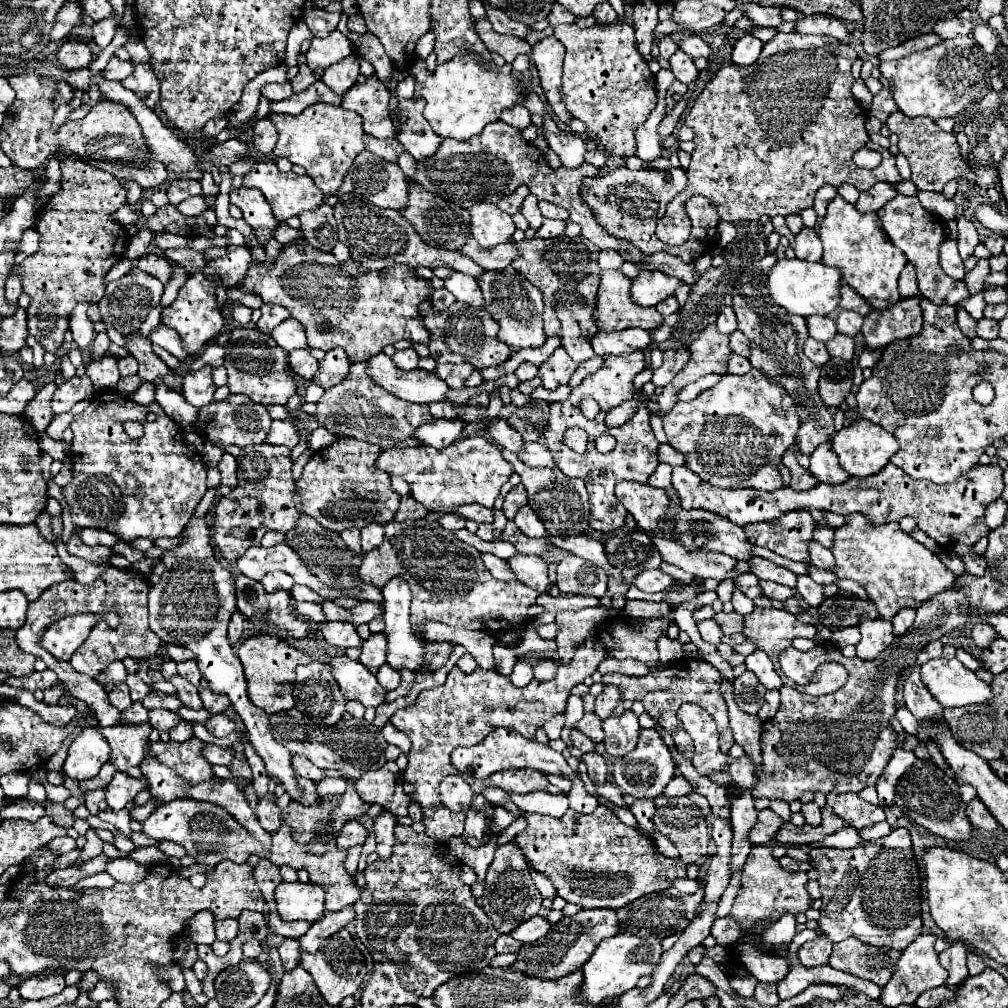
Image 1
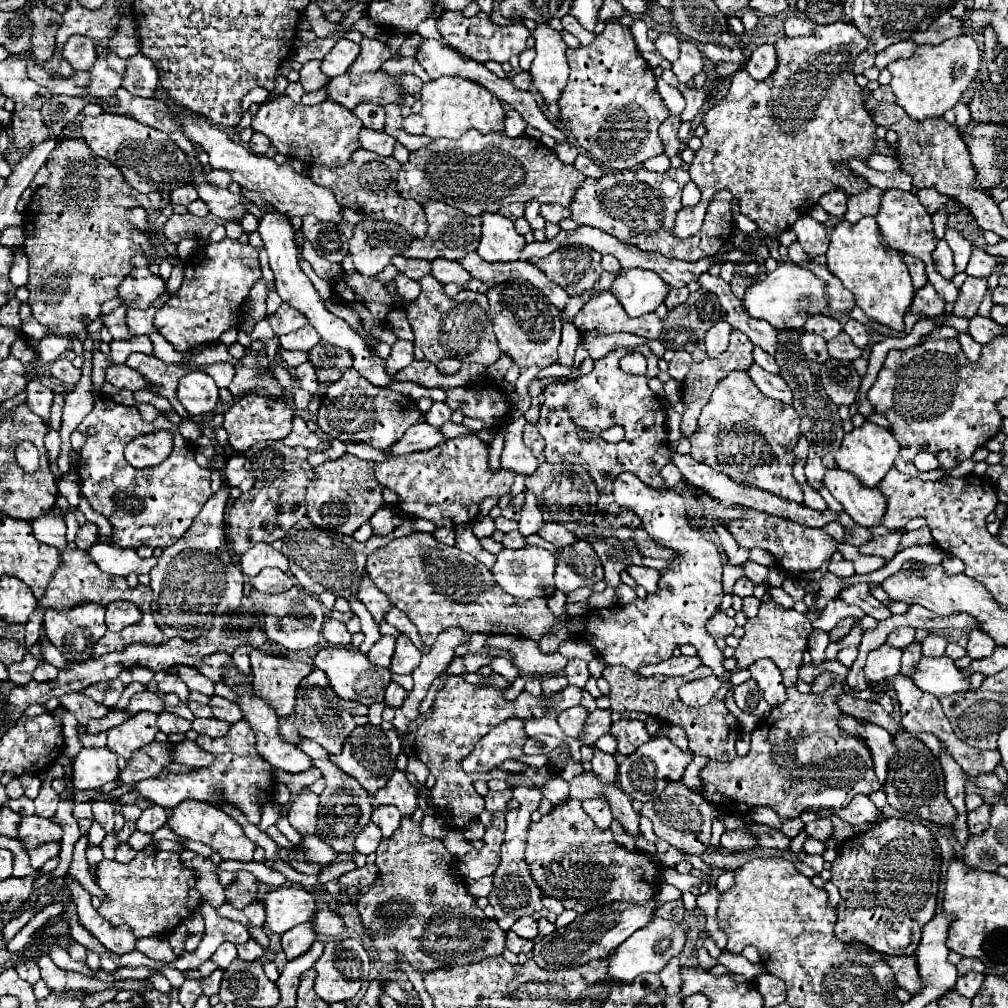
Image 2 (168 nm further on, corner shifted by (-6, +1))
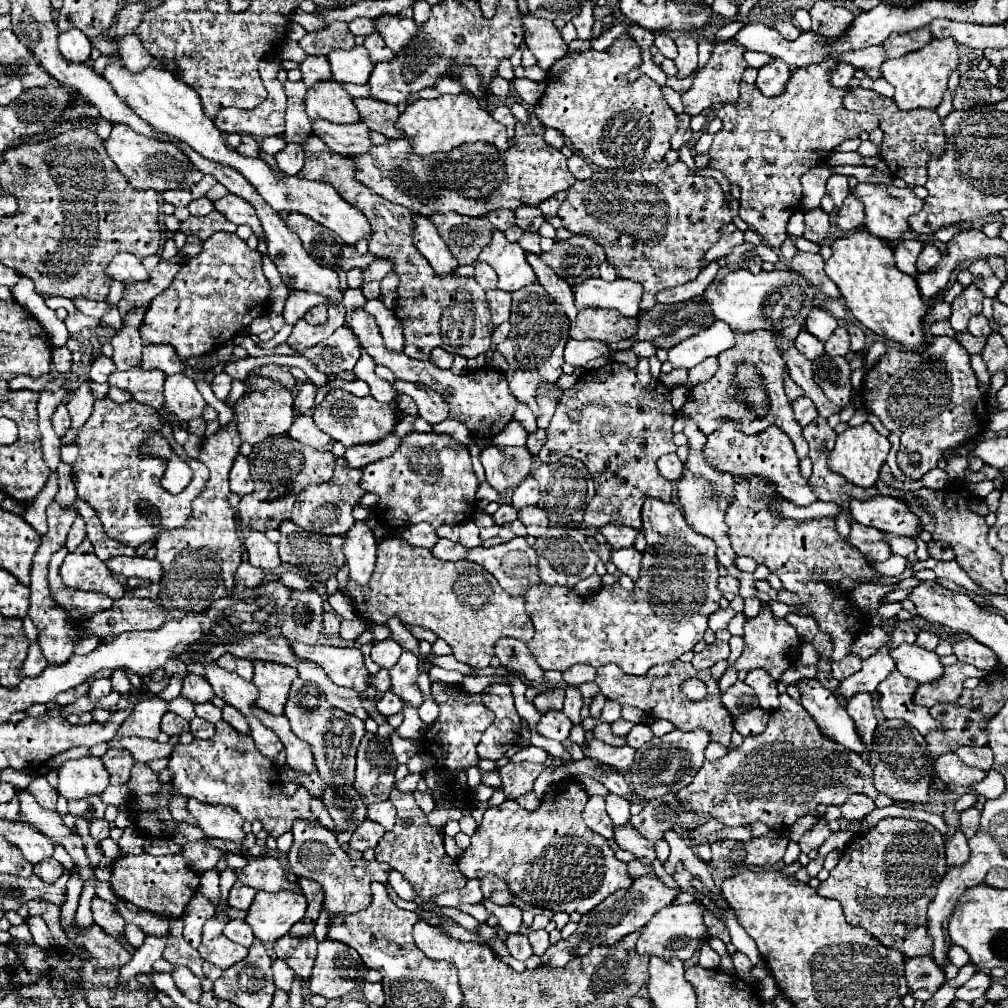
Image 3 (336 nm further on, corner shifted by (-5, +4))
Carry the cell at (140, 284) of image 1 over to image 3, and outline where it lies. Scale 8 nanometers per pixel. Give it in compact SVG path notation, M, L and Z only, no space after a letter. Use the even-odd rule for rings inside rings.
M125 252L117 254L109 262L109 266L105 268L104 272L109 278L113 278L115 282L124 284L131 283L131 280L135 280L135 282L145 280L145 276L147 276L147 270L139 262L139 258L133 256L133 254L125 254Z

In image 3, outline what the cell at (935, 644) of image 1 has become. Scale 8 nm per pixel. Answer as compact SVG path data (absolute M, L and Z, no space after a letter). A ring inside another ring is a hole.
M919 632L917 634L917 646L925 648L925 650L935 650L939 638L933 632Z

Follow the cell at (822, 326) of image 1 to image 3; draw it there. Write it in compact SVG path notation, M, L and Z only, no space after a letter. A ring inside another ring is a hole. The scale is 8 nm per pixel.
M813 308L811 314L809 314L809 318L805 320L805 330L811 332L821 342L825 342L835 332L837 326L839 326L837 320L829 312L825 312L821 308Z

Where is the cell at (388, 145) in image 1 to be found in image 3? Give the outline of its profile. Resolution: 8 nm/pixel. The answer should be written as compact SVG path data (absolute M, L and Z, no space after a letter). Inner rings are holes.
M317 120L311 126L313 126L313 134L319 136L335 154L365 154L371 148L369 128L363 122L333 124L333 122Z

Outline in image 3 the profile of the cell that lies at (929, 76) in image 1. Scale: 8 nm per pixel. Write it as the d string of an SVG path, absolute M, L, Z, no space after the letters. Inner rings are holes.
M951 38L943 40L931 40L921 50L909 52L901 58L891 58L881 64L883 78L895 88L895 104L901 110L915 110L915 108L937 108L943 92L947 88L949 74L959 68L959 54L957 44Z

